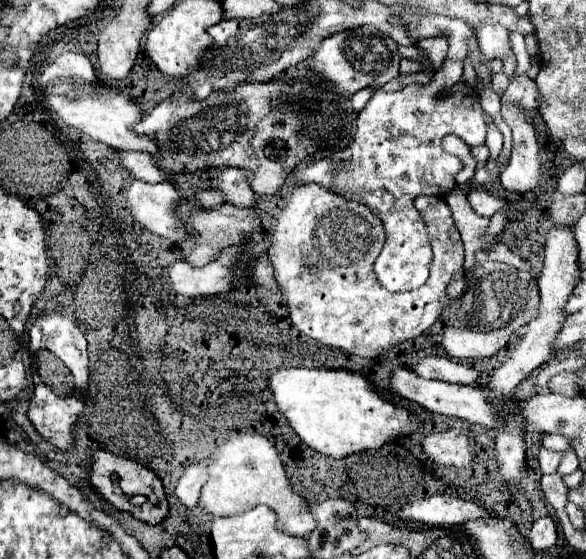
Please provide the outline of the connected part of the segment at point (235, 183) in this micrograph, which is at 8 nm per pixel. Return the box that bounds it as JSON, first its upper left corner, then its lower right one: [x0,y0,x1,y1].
[209,169,255,207]

